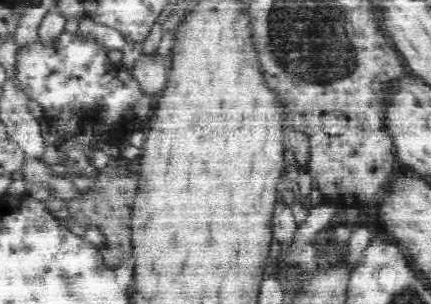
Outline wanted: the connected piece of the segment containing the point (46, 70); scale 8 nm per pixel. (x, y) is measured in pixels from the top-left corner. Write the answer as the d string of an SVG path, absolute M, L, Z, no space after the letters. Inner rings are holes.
M64 32L60 38L60 44L55 49L45 49L40 44L30 46L30 50L20 52L17 56L17 76L20 79L22 89L30 98L39 102L43 107L45 119L57 119L60 130L60 143L64 145L64 151L70 155L72 161L76 161L80 175L97 176L97 170L89 163L81 144L96 147L98 142L114 141L118 144L121 135L120 123L125 119L129 109L141 98L139 87L130 75L130 69L123 64L108 63L106 50L94 41L81 37L78 33ZM78 124L84 124L83 130L77 130Z

